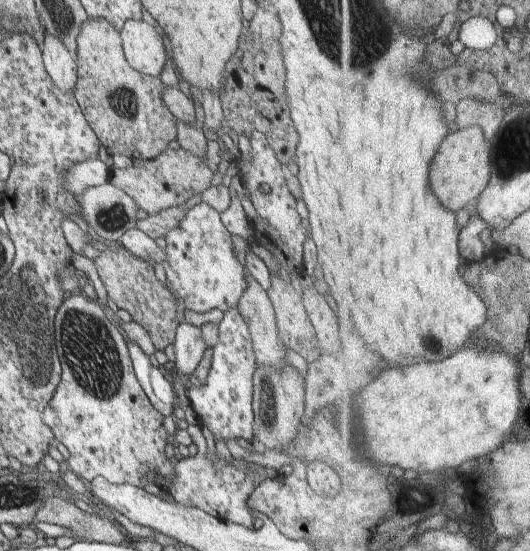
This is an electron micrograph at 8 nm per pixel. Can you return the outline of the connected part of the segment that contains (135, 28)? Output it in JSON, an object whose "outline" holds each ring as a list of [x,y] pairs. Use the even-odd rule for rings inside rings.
{"outline":[[[128,20],[120,30],[128,65],[138,73],[159,77],[166,62],[163,38],[144,20]]]}

